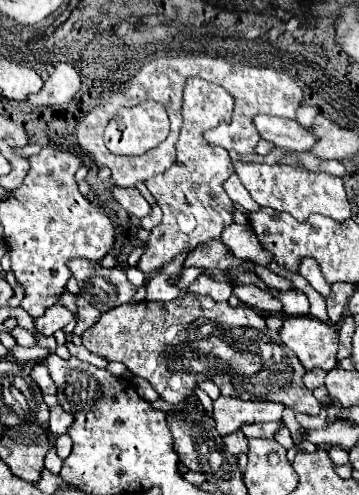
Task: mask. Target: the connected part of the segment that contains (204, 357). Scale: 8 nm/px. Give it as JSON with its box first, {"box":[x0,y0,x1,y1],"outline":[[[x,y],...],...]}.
{"box":[80,292,320,416],"outline":[[[192,292],[170,302],[144,300],[136,304],[122,304],[120,308],[104,312],[100,320],[80,338],[90,352],[104,356],[106,360],[118,360],[126,364],[132,374],[148,380],[168,404],[178,404],[180,400],[192,396],[200,382],[210,380],[224,396],[234,396],[240,400],[272,400],[292,408],[294,412],[312,416],[320,412],[320,402],[304,386],[304,368],[296,354],[282,344],[276,330],[266,328],[262,314],[248,306],[232,308],[228,302],[214,302],[210,296],[198,296]]]}

